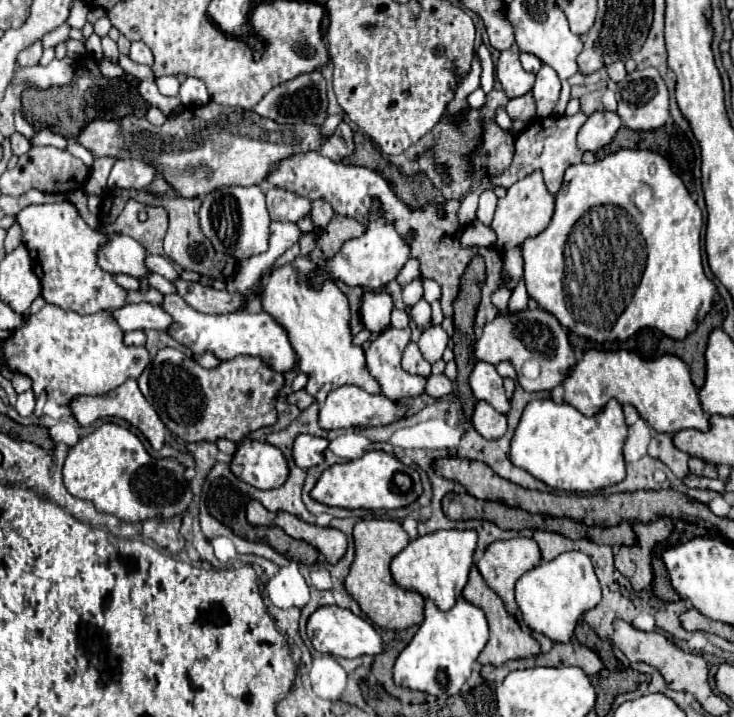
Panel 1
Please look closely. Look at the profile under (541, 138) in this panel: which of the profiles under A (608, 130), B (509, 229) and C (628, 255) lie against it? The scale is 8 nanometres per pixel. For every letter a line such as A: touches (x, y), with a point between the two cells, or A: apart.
A: touches (576, 136)
B: touches (542, 179)
C: touches (564, 174)

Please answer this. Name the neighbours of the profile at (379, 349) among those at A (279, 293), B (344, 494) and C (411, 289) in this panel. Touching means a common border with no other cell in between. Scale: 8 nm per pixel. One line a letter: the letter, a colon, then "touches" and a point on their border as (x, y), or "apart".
A: touches (371, 374)
B: apart
C: apart

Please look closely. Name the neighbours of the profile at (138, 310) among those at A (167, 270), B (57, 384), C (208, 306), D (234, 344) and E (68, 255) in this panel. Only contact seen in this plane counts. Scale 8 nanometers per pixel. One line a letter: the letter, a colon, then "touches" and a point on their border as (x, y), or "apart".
A: apart
B: touches (116, 322)
C: apart
D: touches (169, 314)
E: touches (118, 307)

